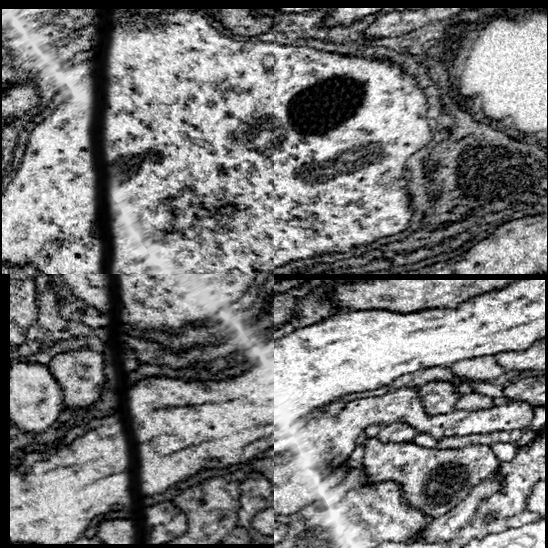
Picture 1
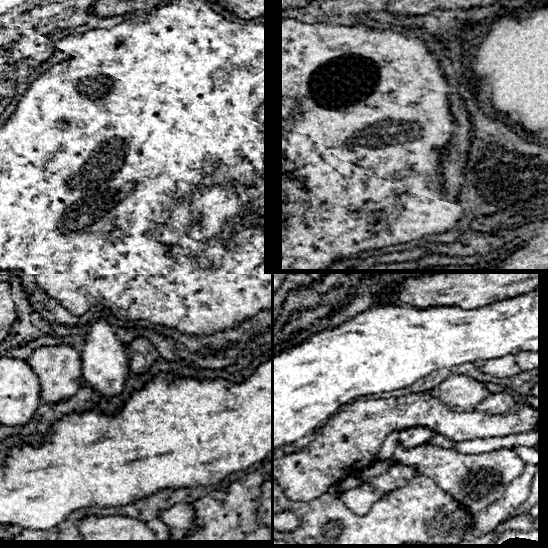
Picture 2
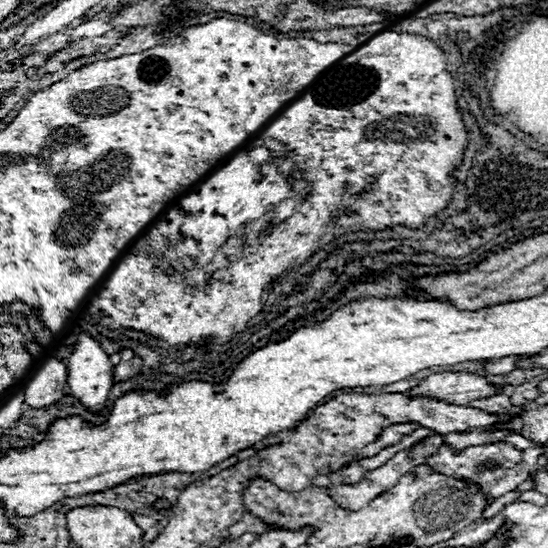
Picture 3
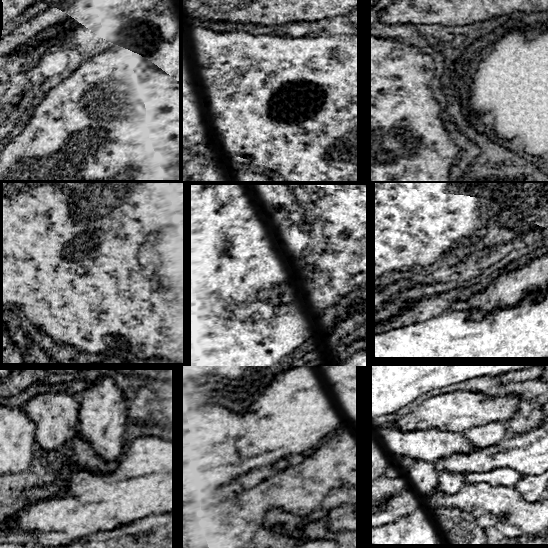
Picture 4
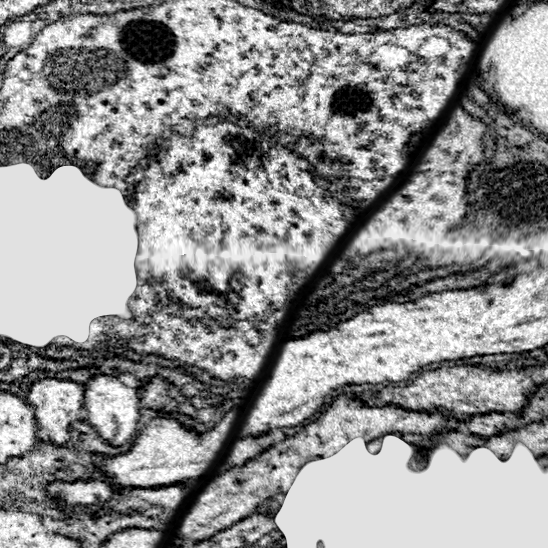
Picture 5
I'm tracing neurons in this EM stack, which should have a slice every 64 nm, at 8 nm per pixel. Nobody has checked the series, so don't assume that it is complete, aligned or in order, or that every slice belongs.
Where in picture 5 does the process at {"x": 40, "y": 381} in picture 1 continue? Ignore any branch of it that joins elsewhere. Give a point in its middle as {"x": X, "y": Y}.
{"x": 8, "y": 426}

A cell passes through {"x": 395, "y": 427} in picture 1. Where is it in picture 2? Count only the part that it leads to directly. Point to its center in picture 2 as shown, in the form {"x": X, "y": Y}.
{"x": 413, "y": 437}

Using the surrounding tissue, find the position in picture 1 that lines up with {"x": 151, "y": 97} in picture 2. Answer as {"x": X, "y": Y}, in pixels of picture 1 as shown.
{"x": 122, "y": 91}

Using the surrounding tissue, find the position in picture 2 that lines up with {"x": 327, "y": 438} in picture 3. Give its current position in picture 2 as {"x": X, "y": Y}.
{"x": 338, "y": 446}

